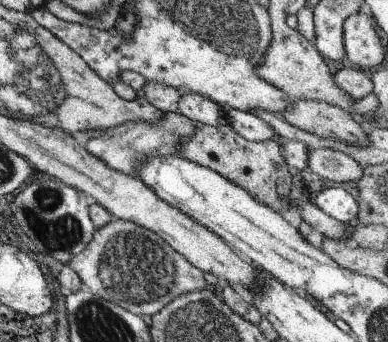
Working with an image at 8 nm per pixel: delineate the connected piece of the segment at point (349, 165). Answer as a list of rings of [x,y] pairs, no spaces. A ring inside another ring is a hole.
[[[326,147],[308,148],[308,167],[313,174],[333,182],[357,183],[362,172],[353,158]]]

